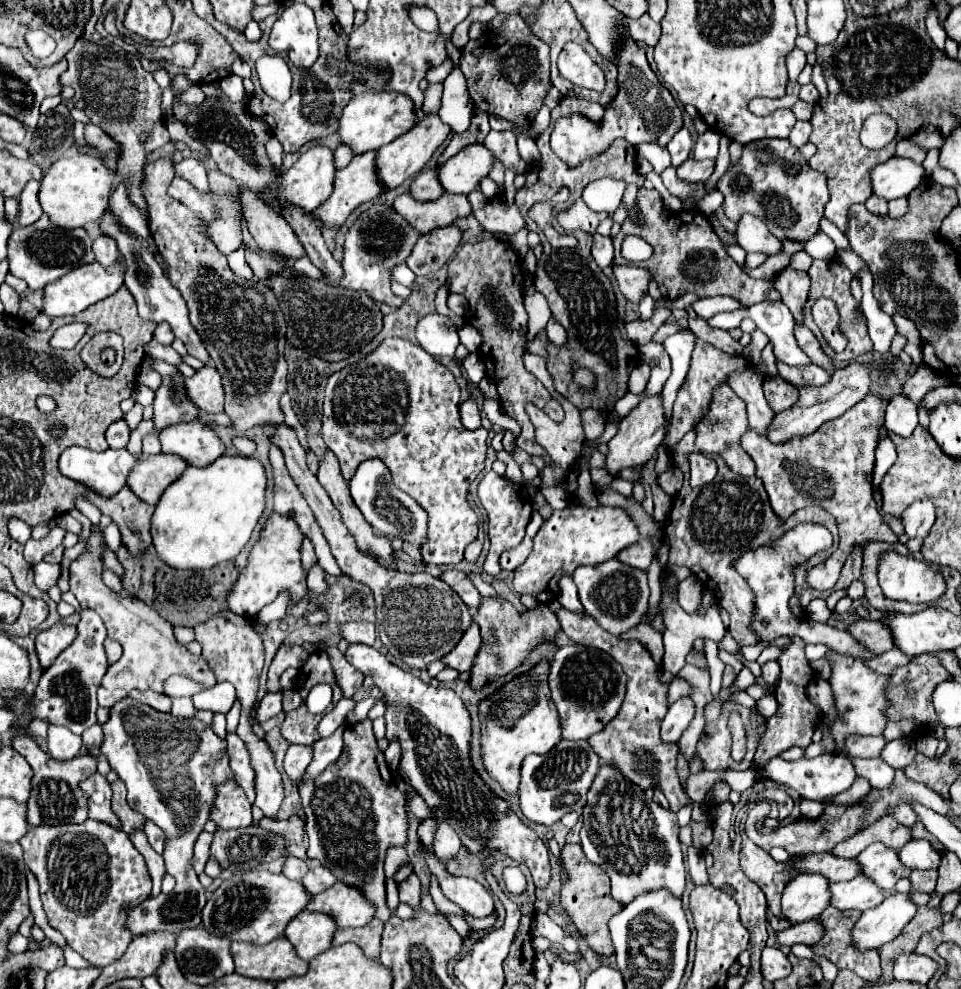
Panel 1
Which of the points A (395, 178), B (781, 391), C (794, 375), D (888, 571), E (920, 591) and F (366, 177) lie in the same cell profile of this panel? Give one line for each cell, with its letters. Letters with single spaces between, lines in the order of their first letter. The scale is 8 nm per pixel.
A
B
C
D E
F

